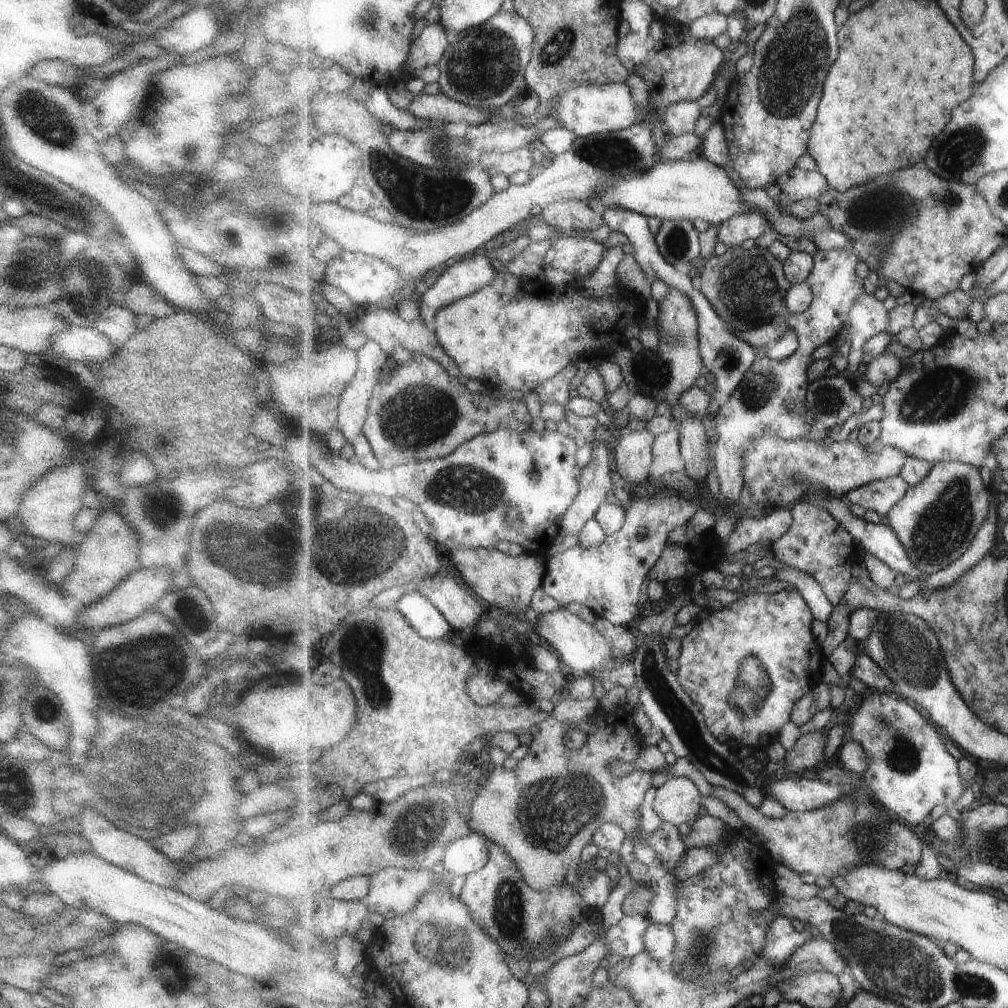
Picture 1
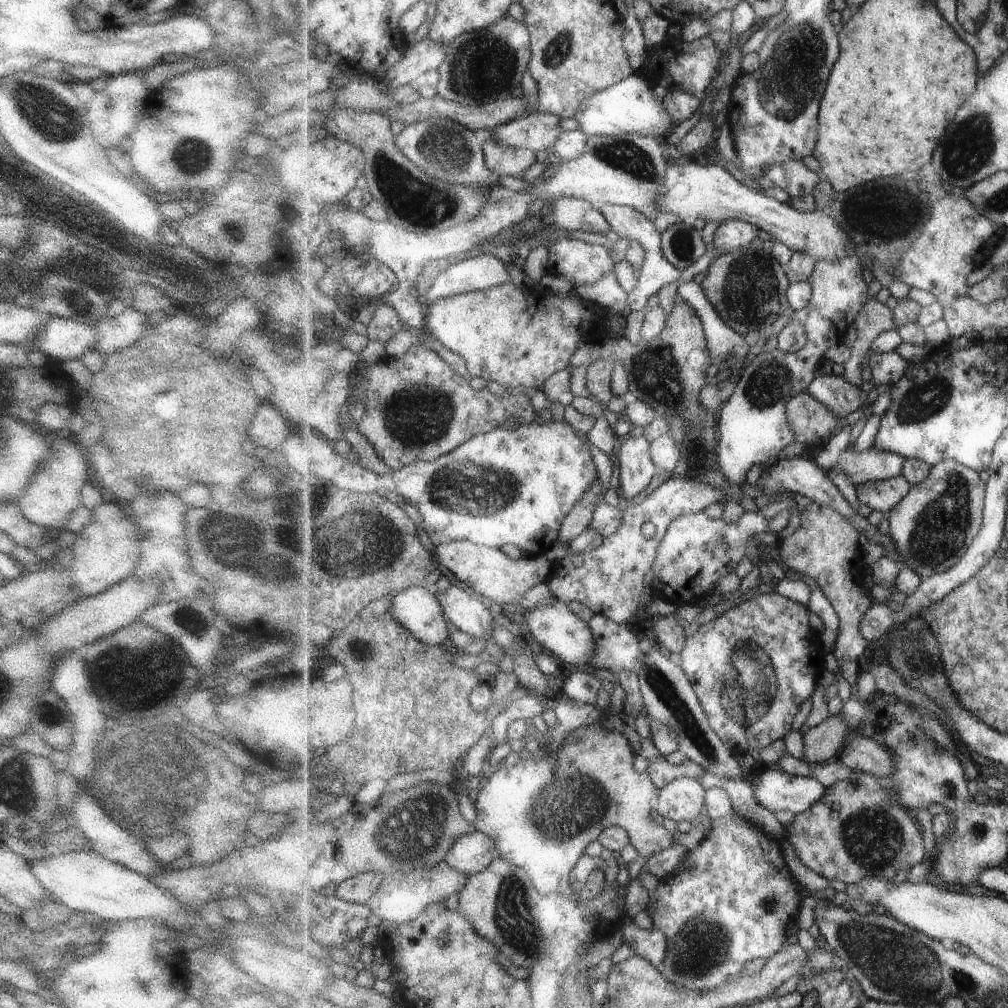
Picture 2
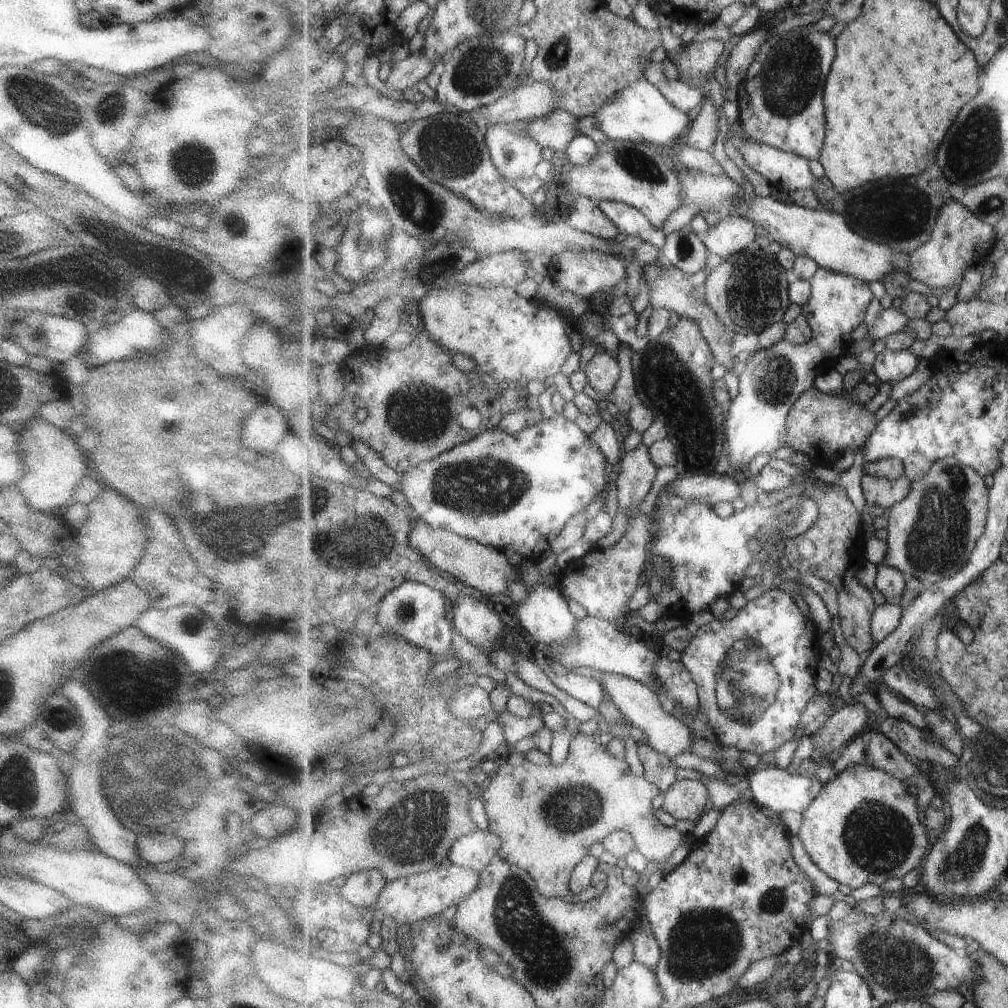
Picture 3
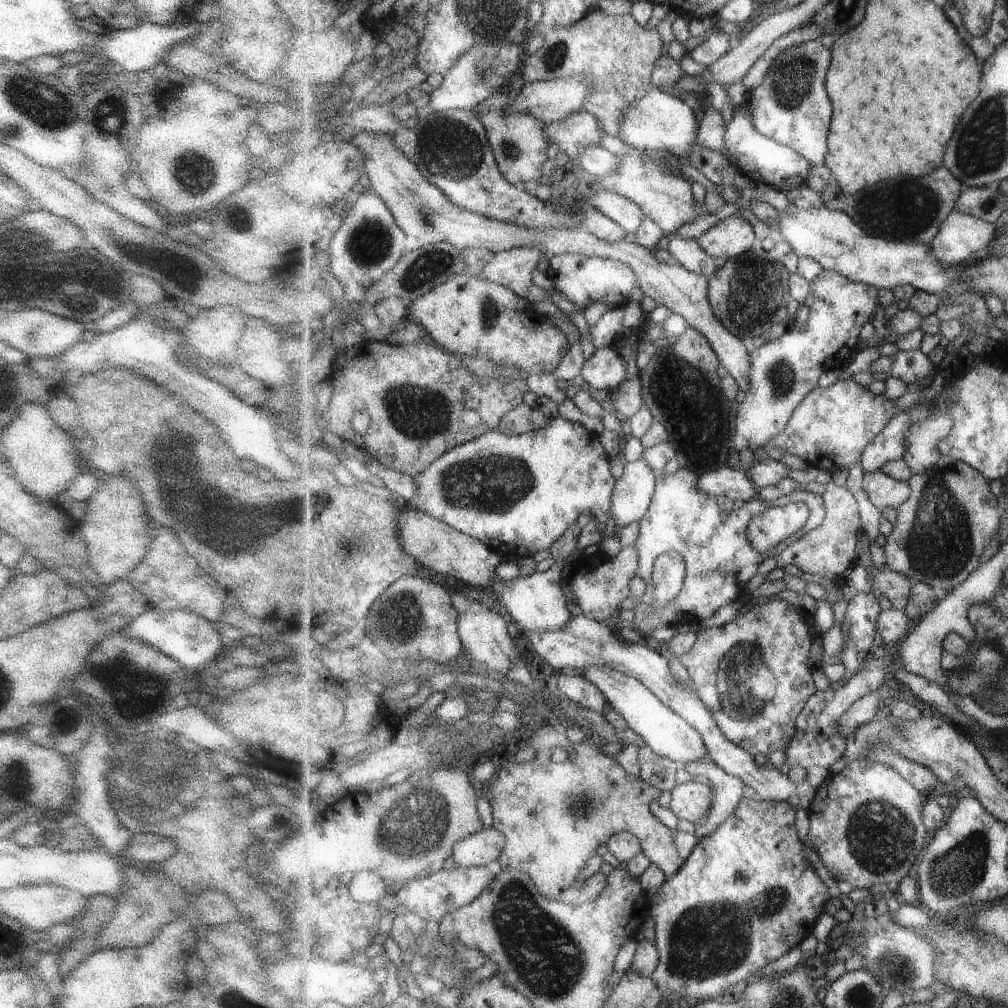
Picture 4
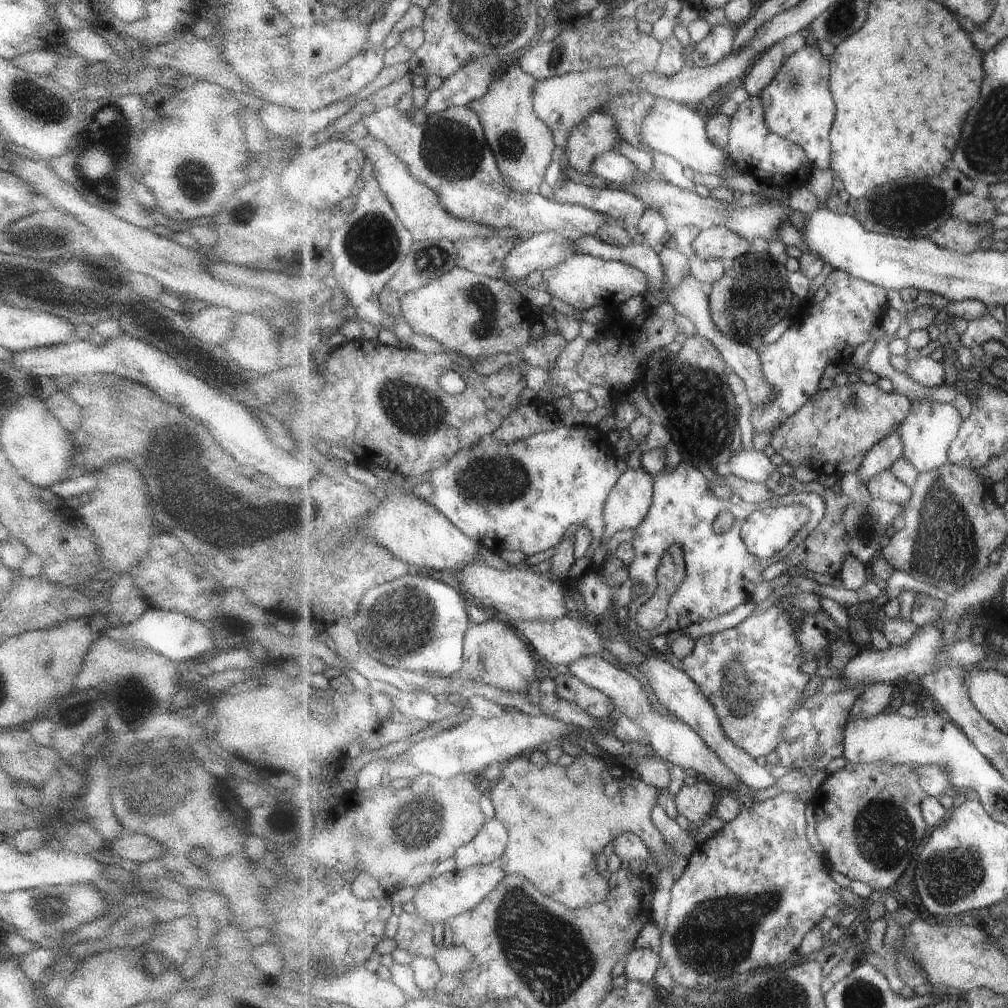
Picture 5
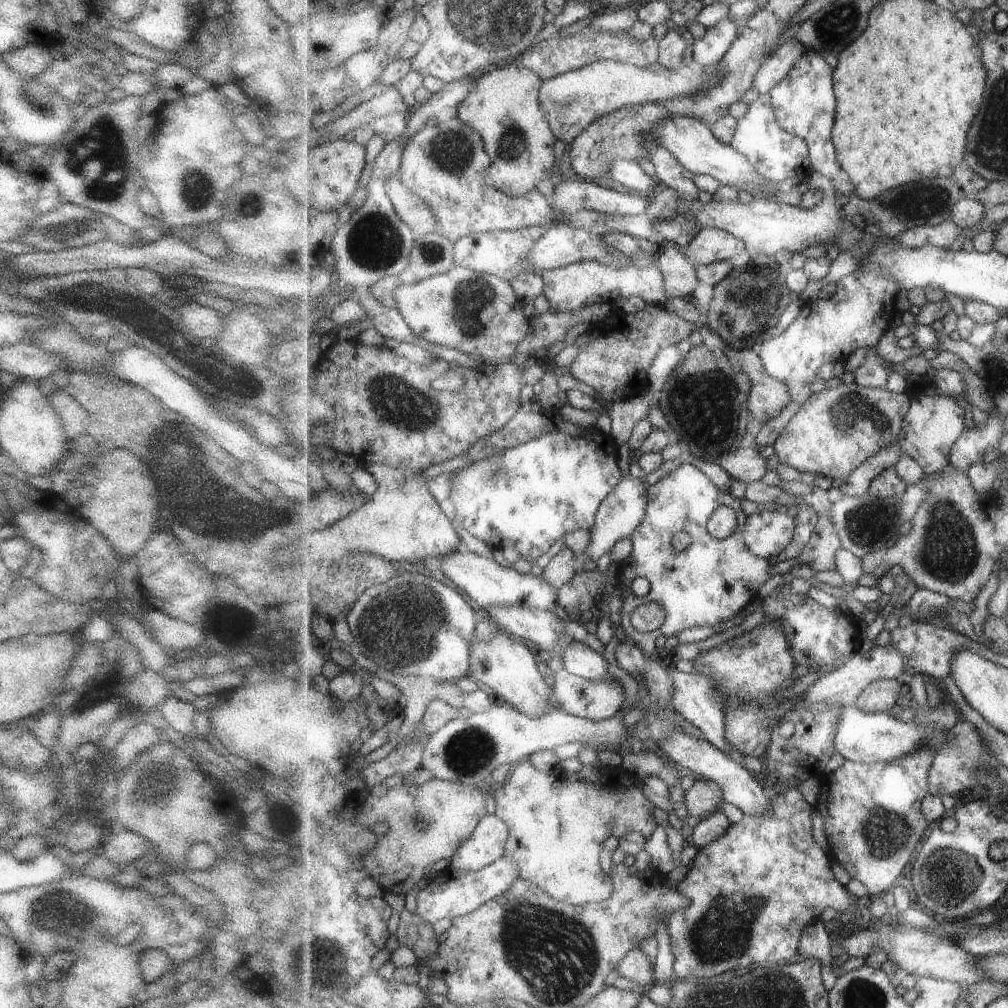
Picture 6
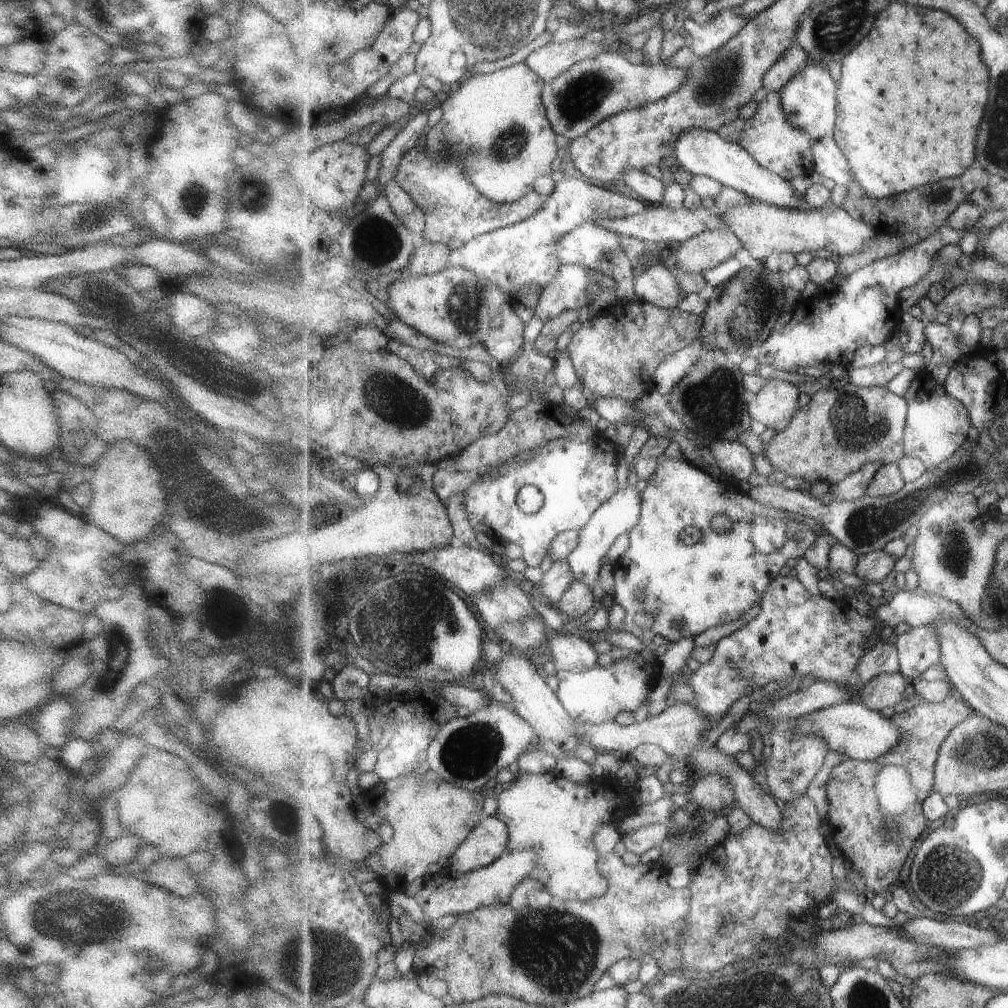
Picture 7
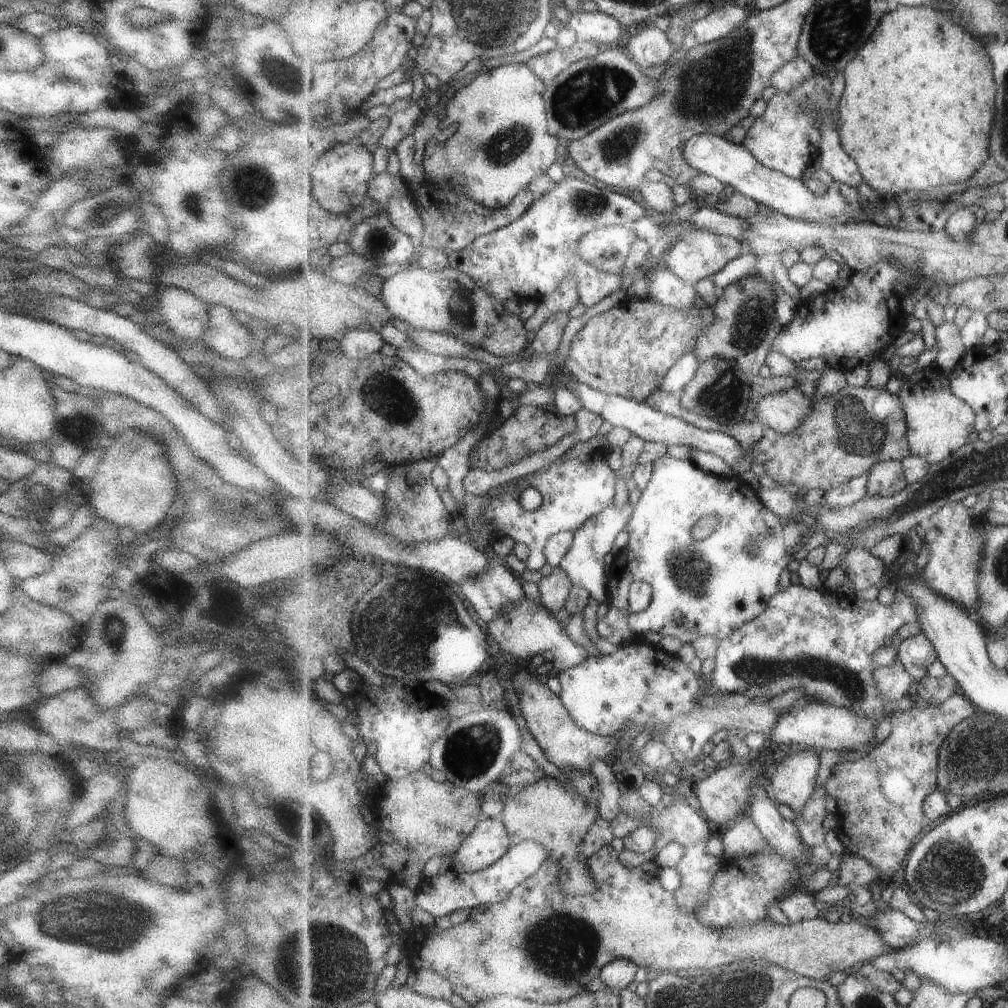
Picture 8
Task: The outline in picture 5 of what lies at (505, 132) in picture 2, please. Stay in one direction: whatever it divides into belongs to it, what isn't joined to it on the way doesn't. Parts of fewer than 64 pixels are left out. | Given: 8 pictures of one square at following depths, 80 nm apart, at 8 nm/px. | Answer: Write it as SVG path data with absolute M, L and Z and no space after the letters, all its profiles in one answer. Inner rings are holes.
M594 113L581 120L567 136L565 152L578 172L590 172L601 154L615 151L623 138L617 134L611 114Z

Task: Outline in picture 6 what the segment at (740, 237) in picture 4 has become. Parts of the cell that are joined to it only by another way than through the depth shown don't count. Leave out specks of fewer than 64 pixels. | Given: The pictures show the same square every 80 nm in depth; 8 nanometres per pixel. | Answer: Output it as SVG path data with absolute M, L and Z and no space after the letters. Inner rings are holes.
M703 227L685 247L686 259L694 267L729 261L745 250L745 244L739 238L717 227Z

